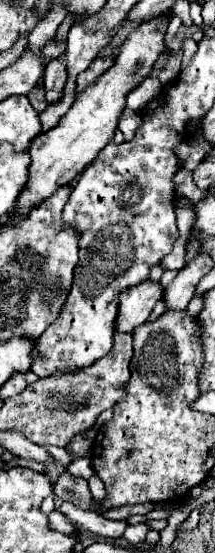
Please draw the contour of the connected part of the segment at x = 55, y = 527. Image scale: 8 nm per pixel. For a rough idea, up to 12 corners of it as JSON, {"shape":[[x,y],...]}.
{"shape":[[58,509],[48,515],[52,531],[72,533],[74,525]]}

